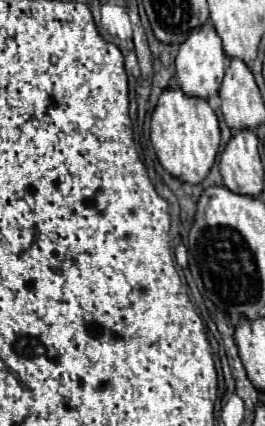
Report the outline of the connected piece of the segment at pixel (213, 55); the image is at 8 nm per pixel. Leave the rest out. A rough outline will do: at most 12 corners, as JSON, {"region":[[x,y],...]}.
{"region":[[210,24],[192,30],[176,56],[186,96],[218,94],[228,58]]}

